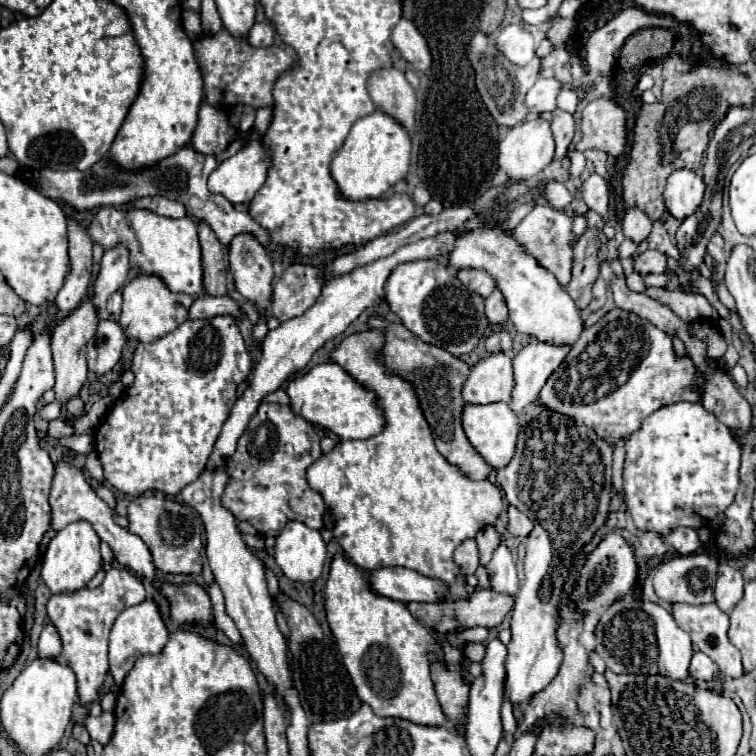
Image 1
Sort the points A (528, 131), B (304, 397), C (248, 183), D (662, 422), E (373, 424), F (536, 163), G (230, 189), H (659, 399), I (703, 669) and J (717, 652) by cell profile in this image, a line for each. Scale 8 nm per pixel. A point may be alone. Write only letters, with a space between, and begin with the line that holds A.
A F
B E
C G
D
H
I
J

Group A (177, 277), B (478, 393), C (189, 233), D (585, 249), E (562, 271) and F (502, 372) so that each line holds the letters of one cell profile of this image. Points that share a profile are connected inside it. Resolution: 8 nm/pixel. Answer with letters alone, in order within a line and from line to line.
A C
B F
D
E

